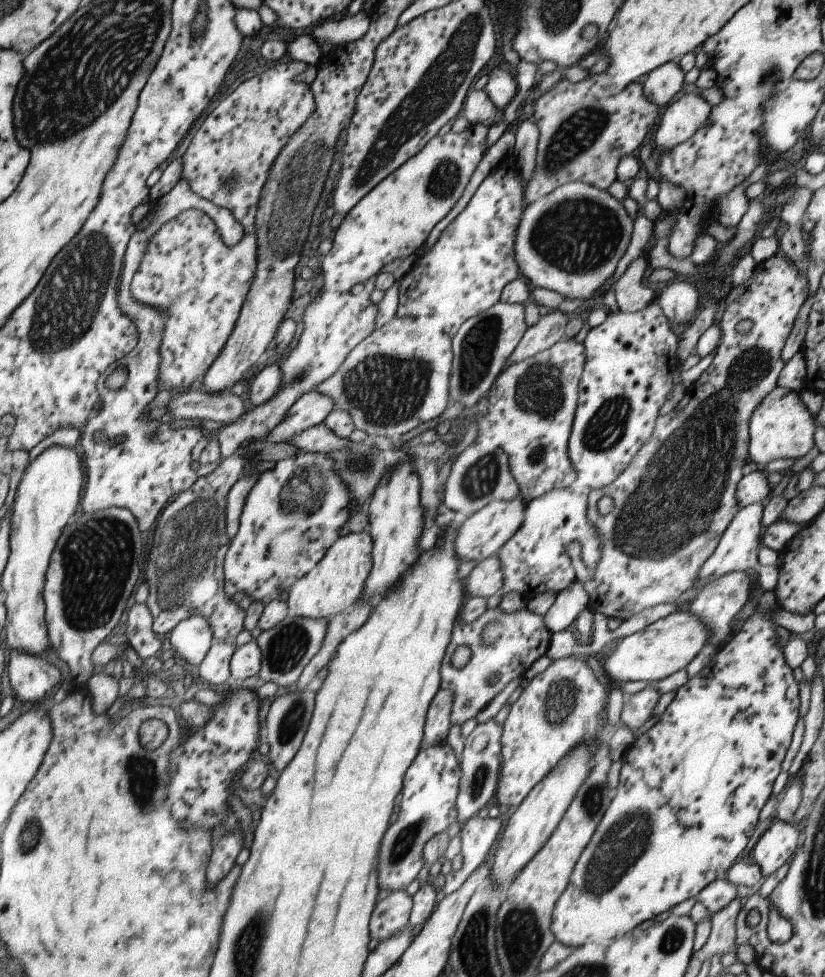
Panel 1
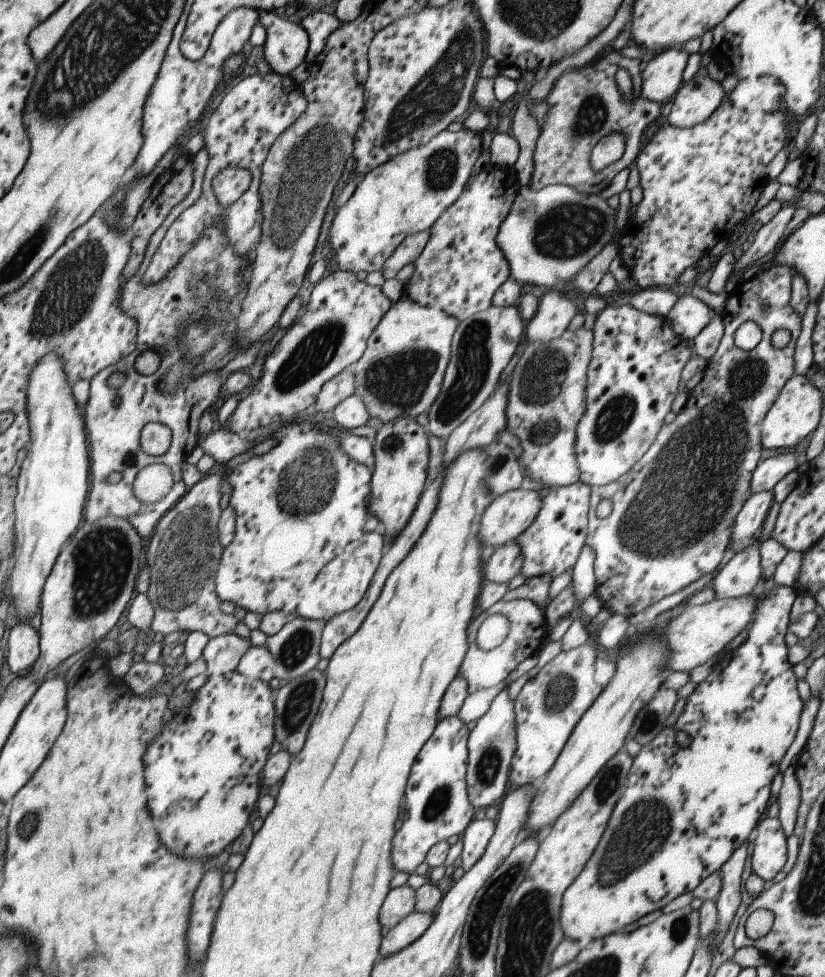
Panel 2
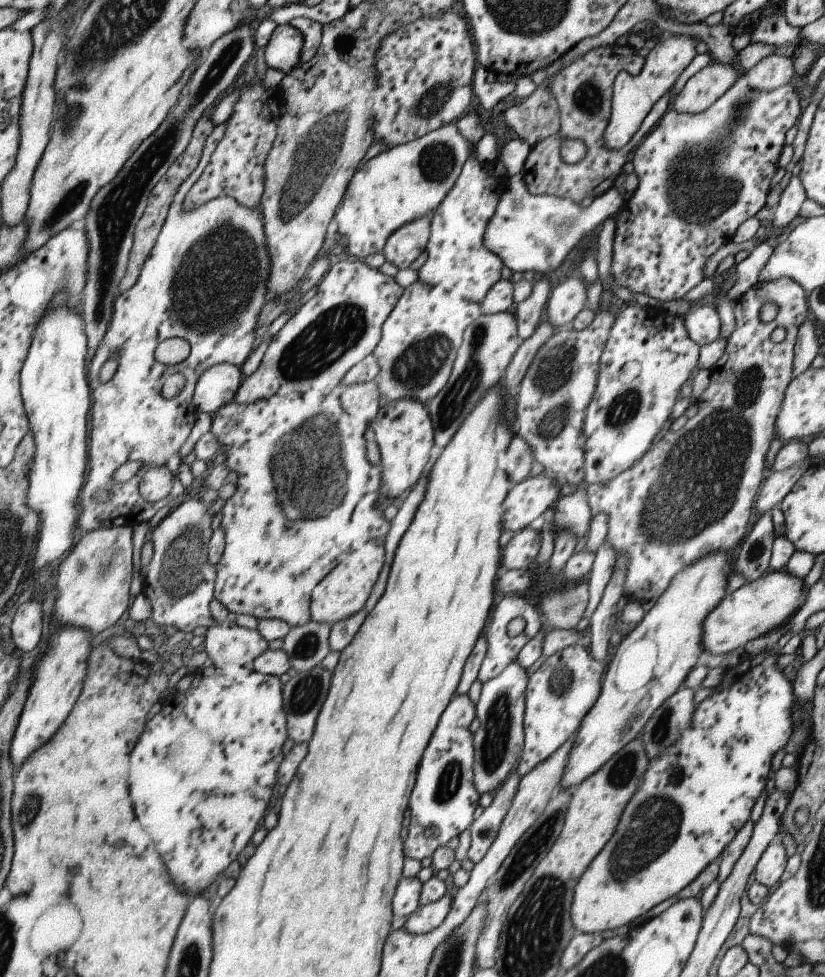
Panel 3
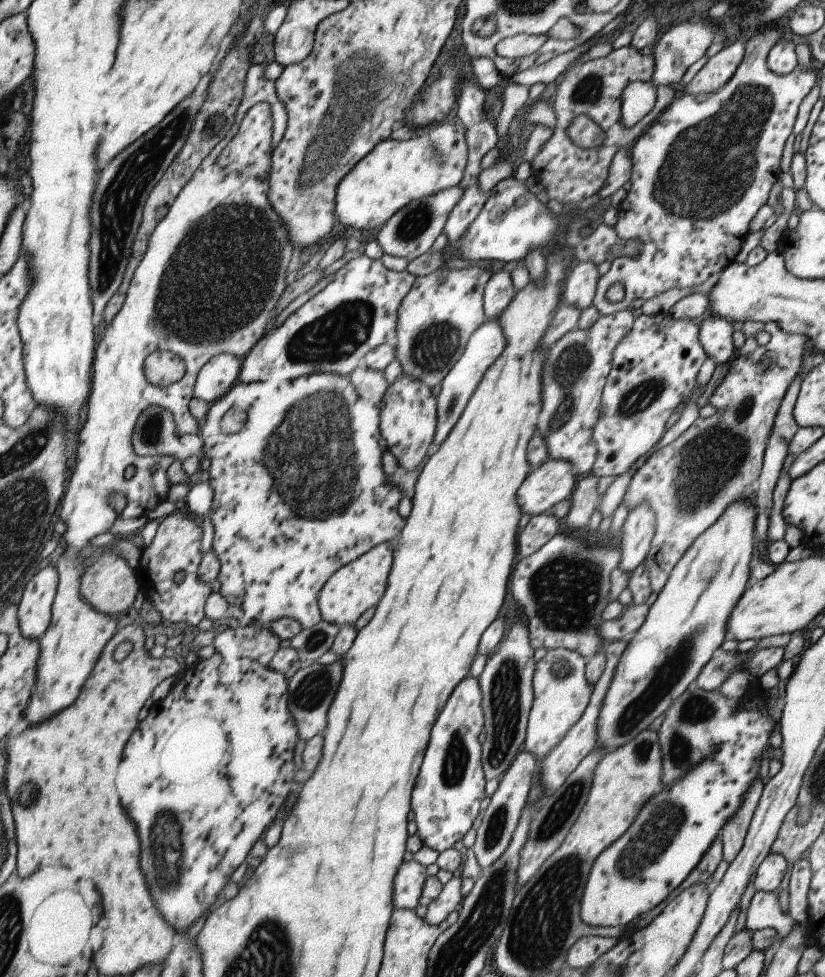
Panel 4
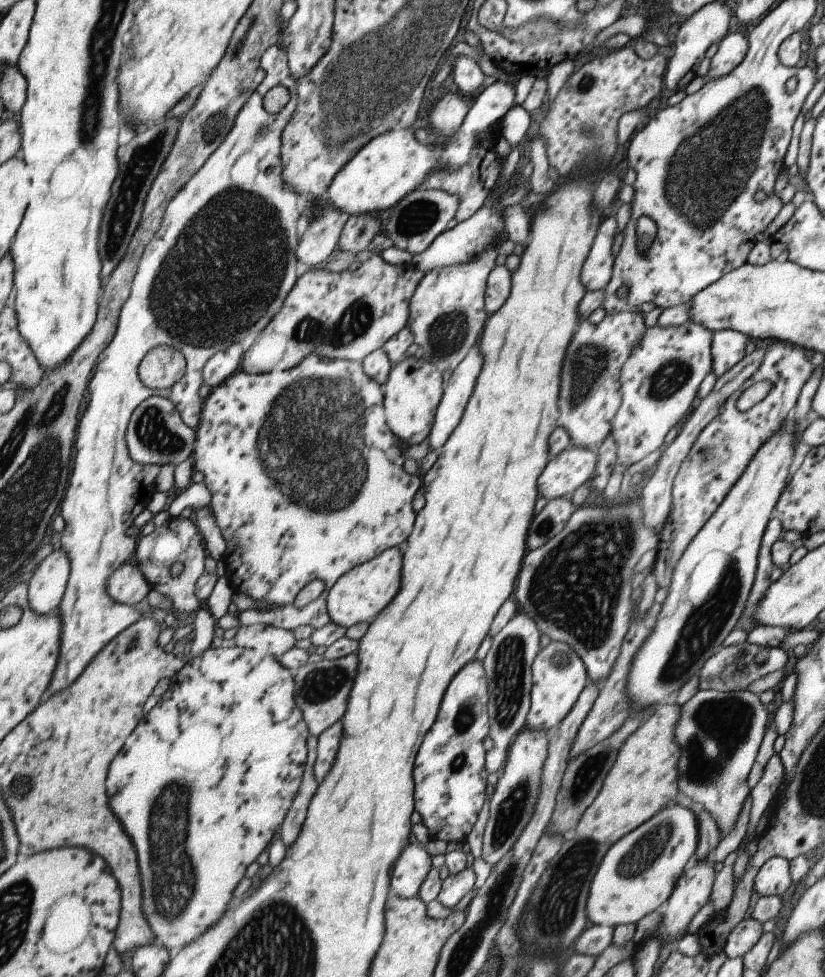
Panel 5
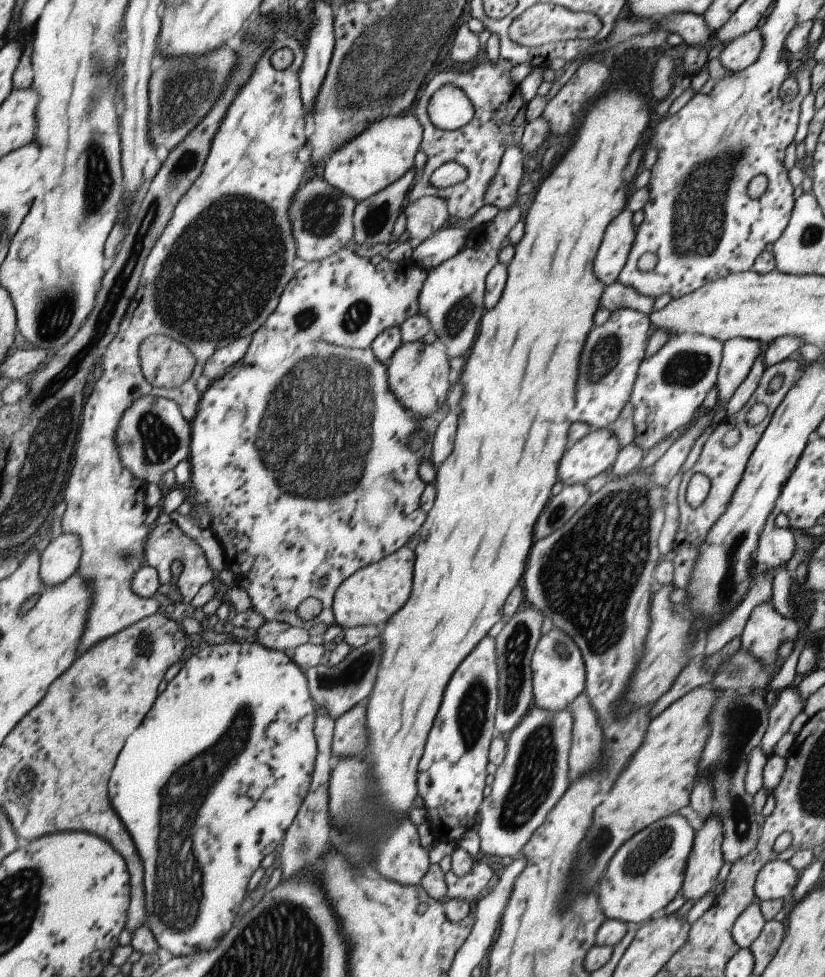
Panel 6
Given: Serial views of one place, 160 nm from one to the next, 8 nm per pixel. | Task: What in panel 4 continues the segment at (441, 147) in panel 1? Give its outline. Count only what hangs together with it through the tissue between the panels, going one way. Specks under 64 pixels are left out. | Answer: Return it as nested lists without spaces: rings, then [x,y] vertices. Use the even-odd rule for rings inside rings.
[[[443,122],[435,128],[424,128],[421,134],[409,140],[387,139],[363,158],[338,186],[338,220],[359,230],[381,229],[411,201],[459,184],[465,173],[467,157],[469,147],[461,123]]]

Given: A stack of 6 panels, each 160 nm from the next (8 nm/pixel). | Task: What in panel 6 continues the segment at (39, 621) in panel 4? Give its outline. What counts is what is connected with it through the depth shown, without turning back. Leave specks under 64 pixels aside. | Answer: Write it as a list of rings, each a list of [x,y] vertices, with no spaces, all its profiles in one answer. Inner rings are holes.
[[[62,532],[49,542],[42,554],[42,579],[48,585],[61,584],[78,572],[84,550],[78,534]]]

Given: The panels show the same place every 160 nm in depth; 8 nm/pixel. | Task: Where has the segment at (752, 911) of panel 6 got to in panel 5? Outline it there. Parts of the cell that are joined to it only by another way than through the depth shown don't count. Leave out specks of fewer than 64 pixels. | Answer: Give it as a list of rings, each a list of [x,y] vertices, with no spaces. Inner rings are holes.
[[[753,917],[742,918],[730,931],[722,950],[727,958],[742,957],[759,940],[762,924]]]

